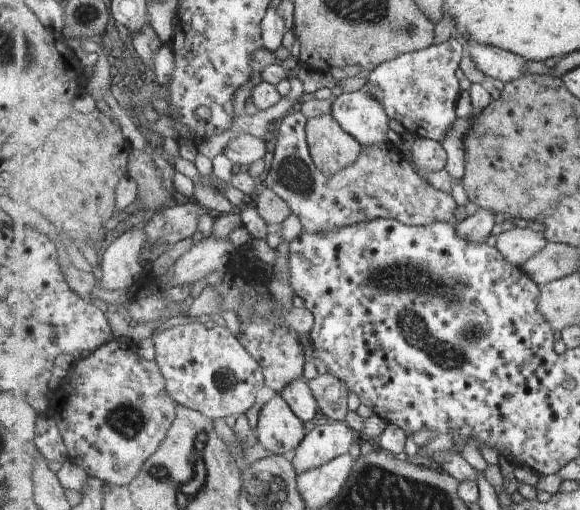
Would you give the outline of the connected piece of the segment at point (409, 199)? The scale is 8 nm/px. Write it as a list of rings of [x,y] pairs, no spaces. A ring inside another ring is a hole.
[[[301,112],[288,113],[279,125],[276,138],[273,160],[269,172],[264,176],[262,184],[273,189],[288,205],[302,223],[305,231],[310,233],[328,233],[338,227],[349,227],[364,221],[374,221],[380,218],[394,218],[406,225],[427,226],[433,223],[448,223],[457,216],[459,208],[450,193],[434,189],[431,184],[423,180],[408,161],[404,153],[391,143],[376,145],[376,147],[363,147],[360,159],[340,171],[334,177],[324,175],[311,155],[307,142],[307,117]]]

